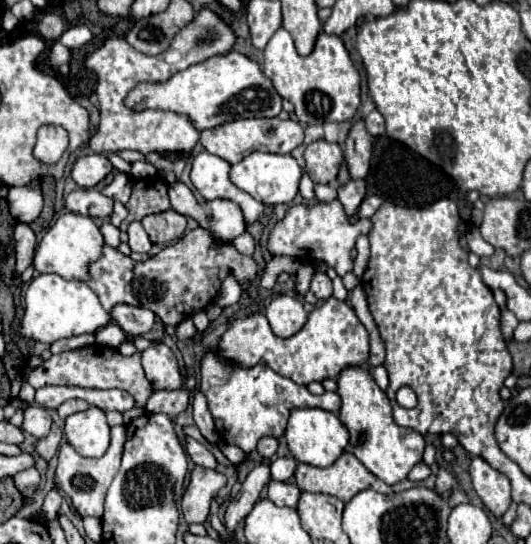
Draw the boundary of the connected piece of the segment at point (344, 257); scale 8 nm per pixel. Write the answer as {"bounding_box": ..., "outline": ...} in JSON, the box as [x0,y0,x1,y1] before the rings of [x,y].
{"bounding_box":[269,201,373,277],"outline":[[[339,201],[317,203],[311,207],[295,205],[287,211],[285,219],[275,225],[269,237],[269,249],[273,255],[295,255],[303,263],[325,261],[338,276],[343,277],[353,270],[351,249],[355,247],[357,237],[369,235],[369,227],[373,227],[371,219],[349,219],[343,213],[343,207]]]}

